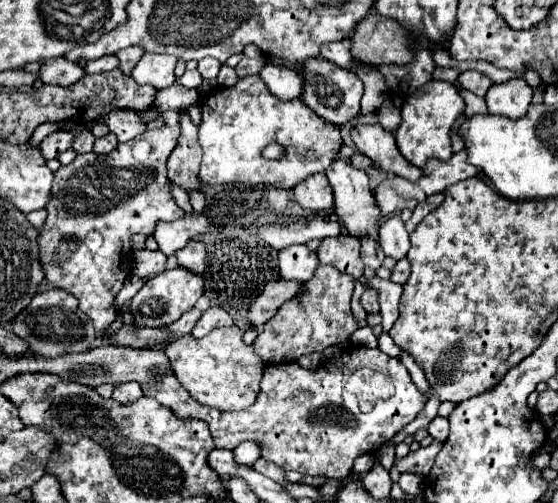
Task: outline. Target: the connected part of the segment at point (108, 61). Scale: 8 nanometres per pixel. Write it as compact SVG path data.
M109 55L109 57L101 57L101 59L95 59L95 61L87 61L87 65L83 67L87 75L93 75L93 73L105 73L105 71L111 71L119 67L119 59L115 55Z

